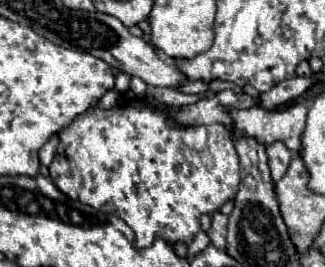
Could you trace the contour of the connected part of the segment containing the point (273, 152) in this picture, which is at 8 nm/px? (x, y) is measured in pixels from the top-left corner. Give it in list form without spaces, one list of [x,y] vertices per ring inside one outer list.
[[[272,143],[266,147],[266,155],[268,155],[268,165],[272,171],[272,181],[278,181],[290,163],[290,151],[284,147],[284,143]]]

